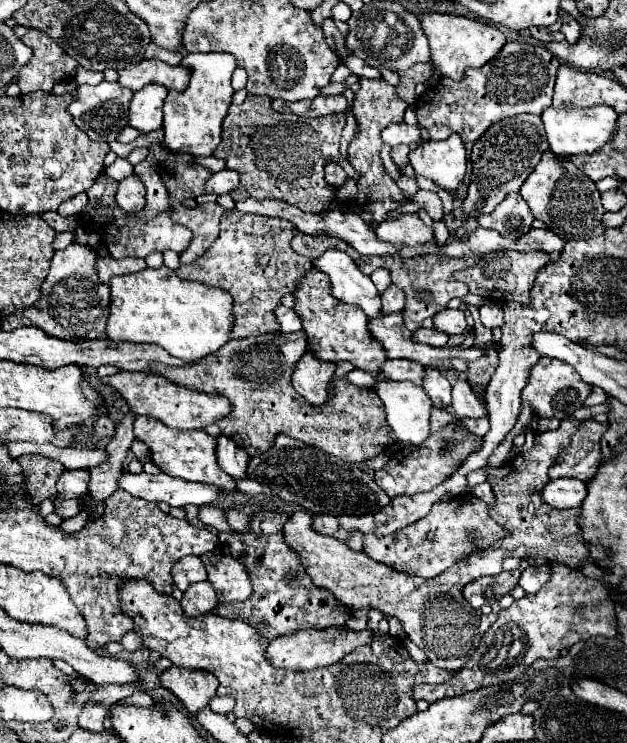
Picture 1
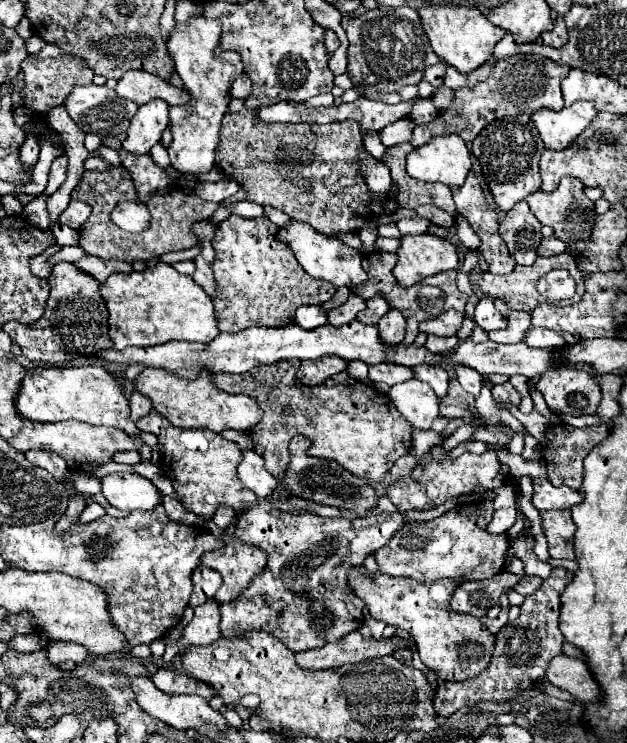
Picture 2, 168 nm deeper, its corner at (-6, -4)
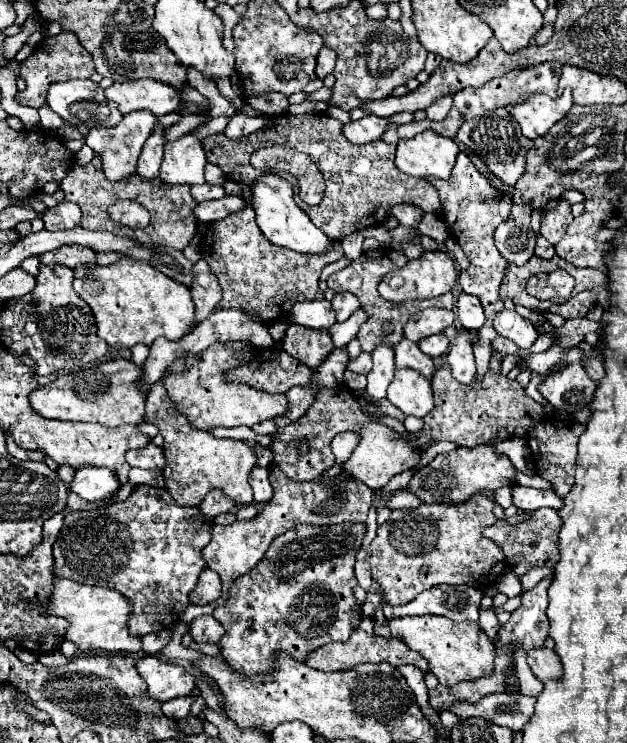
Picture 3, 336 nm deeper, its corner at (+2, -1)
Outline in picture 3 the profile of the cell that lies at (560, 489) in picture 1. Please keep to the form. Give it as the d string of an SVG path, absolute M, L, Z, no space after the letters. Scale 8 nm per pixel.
M516 485L512 491L512 503L522 511L536 511L540 507L560 509L564 505L564 501L550 489L542 491L542 489L520 487L520 485Z

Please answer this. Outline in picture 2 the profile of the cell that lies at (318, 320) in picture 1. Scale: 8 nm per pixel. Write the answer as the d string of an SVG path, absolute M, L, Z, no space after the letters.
M350 294L350 298L342 306L338 306L338 308L334 308L334 310L328 312L328 324L332 324L332 326L348 324L364 308L366 308L366 300L360 298L360 296L356 296L356 294Z

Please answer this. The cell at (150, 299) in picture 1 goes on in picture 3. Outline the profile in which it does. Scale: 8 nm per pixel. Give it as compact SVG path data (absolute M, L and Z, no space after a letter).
M130 257L112 265L80 265L74 269L74 291L90 305L98 335L114 349L130 349L136 343L152 345L156 337L180 339L196 327L196 307L186 285L164 277L146 261Z

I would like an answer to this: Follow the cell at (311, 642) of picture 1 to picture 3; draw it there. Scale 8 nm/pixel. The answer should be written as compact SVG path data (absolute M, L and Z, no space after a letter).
M354 629L346 643L328 643L328 645L322 645L320 649L312 651L305 664L319 671L342 671L342 669L352 669L358 663L368 663L368 661L380 663L384 659L388 659L388 663L394 665L394 667L398 667L402 663L410 663L410 665L416 665L420 671L428 673L428 663L424 661L424 657L420 653L412 651L408 645L404 645L402 639L396 639L396 637L384 639L384 637L378 637L378 635L368 635L362 629Z

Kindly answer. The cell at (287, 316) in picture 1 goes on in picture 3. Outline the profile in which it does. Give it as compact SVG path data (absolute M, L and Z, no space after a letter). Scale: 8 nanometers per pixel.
M304 301L304 303L294 303L290 311L290 321L310 327L310 329L328 329L334 325L336 315L330 305L330 301Z

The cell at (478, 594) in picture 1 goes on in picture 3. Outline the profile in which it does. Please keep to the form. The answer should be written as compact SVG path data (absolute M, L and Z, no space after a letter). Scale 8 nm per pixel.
M436 585L408 605L382 605L384 615L404 617L404 615L442 615L452 621L478 621L482 591L468 585Z

